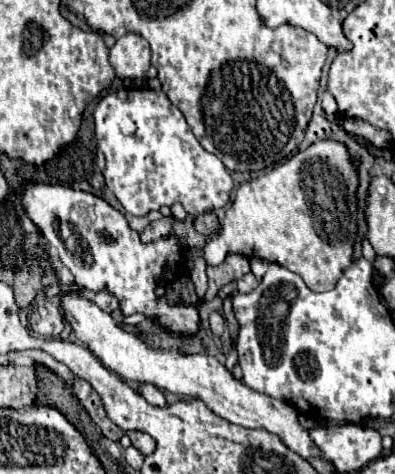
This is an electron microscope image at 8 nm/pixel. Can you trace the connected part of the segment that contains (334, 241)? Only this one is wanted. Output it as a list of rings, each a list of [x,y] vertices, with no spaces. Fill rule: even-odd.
[[[326,138],[268,174],[244,182],[234,204],[226,210],[218,236],[212,236],[202,246],[206,264],[218,266],[228,254],[236,252],[290,268],[312,292],[328,292],[354,262],[354,248],[336,246],[354,244],[358,236],[358,164],[360,160],[350,156],[346,144]]]

